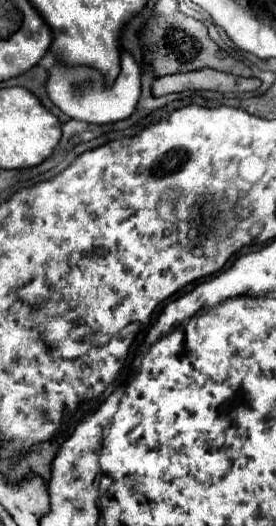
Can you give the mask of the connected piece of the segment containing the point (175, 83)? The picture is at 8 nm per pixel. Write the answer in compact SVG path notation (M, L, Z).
M201 69L191 73L177 73L177 75L165 75L155 79L153 83L153 95L169 95L179 91L219 91L219 93L247 93L259 89L259 79L255 77L237 77L231 73L223 73L217 69Z

